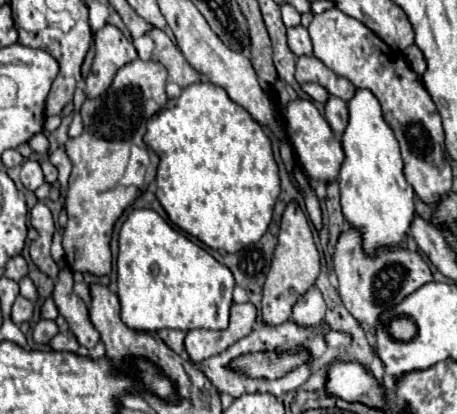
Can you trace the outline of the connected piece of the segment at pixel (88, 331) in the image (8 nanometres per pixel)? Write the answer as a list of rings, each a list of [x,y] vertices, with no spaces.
[[[64,266],[60,270],[52,296],[56,296],[56,306],[58,306],[60,314],[66,318],[68,328],[78,338],[80,346],[92,348],[100,340],[100,334],[90,322],[90,314],[88,314],[86,304],[74,292],[74,278],[72,278],[72,270],[68,266]]]

